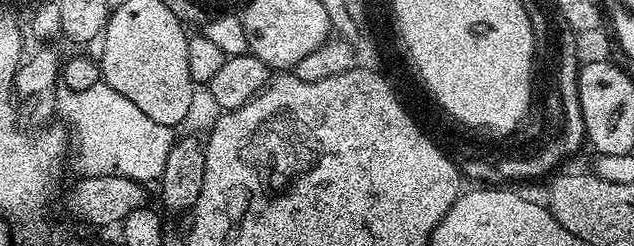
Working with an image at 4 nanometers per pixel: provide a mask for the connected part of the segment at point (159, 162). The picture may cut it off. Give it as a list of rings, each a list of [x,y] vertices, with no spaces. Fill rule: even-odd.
[[[99,81],[88,89],[67,90],[57,100],[57,114],[68,128],[72,144],[72,163],[79,176],[124,177],[143,185],[161,180],[164,161],[176,138],[175,132],[160,121],[152,121],[128,97],[116,93],[112,85]]]

